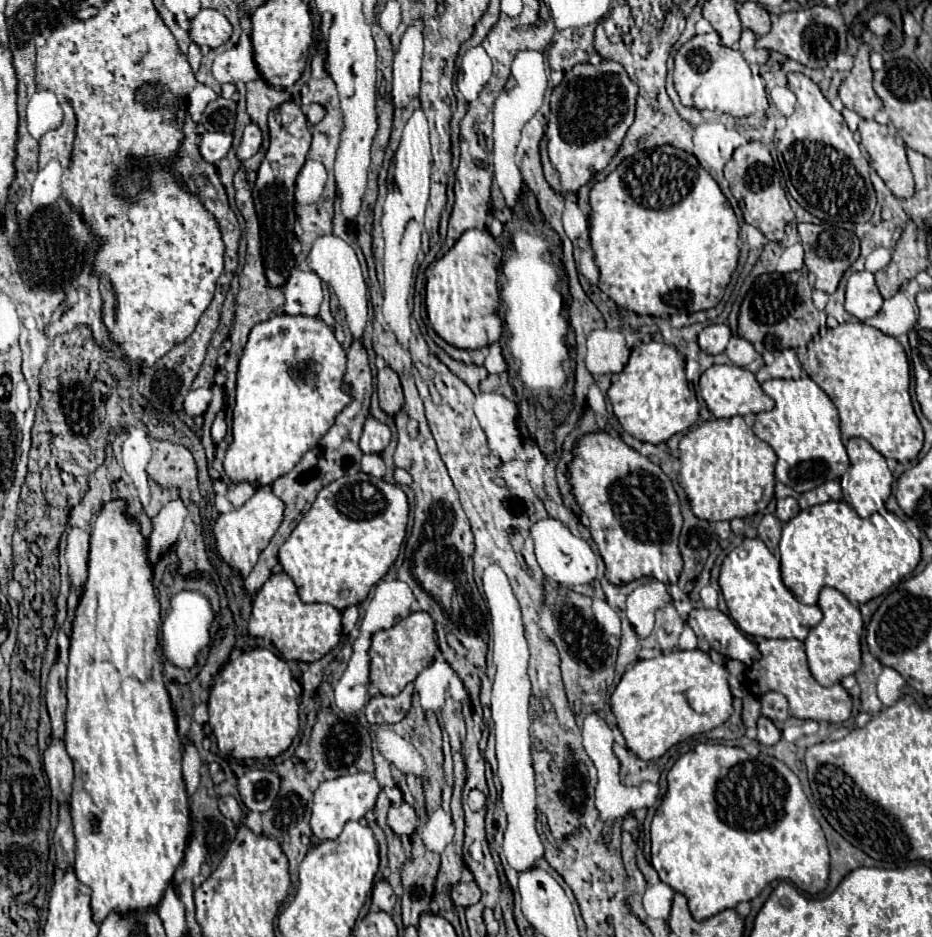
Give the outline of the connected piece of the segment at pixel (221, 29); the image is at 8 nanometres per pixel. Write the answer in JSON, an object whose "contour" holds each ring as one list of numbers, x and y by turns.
{"contour":[[201,10,193,20,191,20,191,40,197,46,209,46,217,48,223,42,227,42,233,34,233,28,229,20,217,12,217,10]]}

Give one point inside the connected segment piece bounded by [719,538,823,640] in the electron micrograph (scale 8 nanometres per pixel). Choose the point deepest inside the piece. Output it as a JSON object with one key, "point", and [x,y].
{"point":[750,579]}

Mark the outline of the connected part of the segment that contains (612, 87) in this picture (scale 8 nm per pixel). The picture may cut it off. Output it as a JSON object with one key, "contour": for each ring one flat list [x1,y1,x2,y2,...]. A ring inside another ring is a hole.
{"contour":[[601,60,595,66,577,64,565,72,561,84,551,92,551,114,543,144,553,172,545,174,545,178,555,192,575,194,611,162,625,132,633,124,635,98,637,84,627,76,619,62]]}

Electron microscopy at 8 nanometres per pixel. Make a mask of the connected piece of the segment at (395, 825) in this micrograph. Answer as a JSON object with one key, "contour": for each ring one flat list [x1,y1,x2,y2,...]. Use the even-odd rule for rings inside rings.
{"contour":[[403,802,401,806,389,808,387,824,397,836,411,836,415,832,415,822,417,822,417,814,407,802]]}

